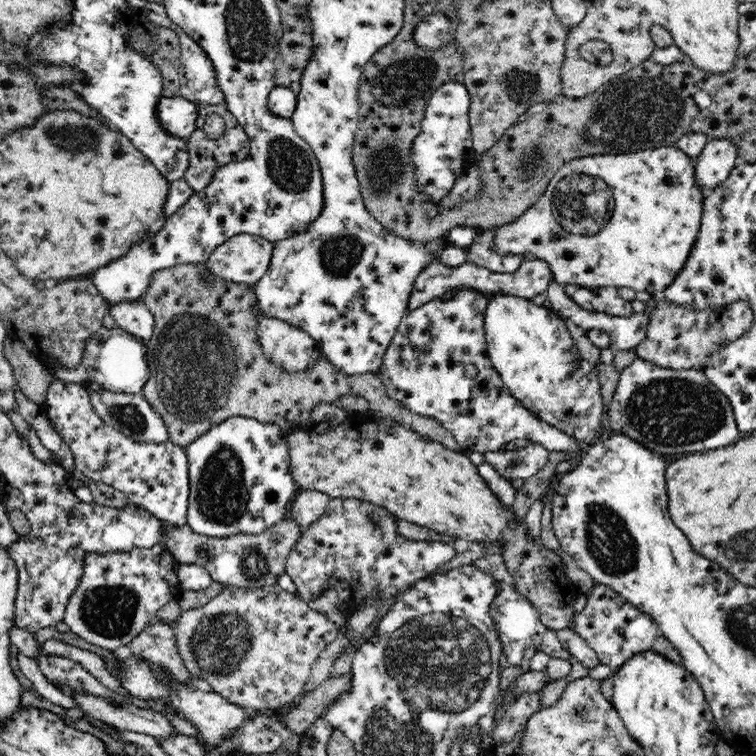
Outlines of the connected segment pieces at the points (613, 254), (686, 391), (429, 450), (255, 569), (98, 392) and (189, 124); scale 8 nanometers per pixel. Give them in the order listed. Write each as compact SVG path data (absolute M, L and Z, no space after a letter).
M676 144L656 147L647 151L636 151L633 153L600 153L594 156L583 156L575 158L570 162L564 163L556 176L549 182L545 194L540 198L534 207L530 207L522 216L519 216L510 224L502 225L494 229L493 250L498 255L529 255L540 260L548 261L551 264L552 272L555 273L555 281L562 285L578 285L588 288L616 287L621 286L633 288L636 292L645 290L652 296L660 296L664 288L668 288L675 282L676 276L683 270L687 263L688 256L691 255L692 248L695 247L696 238L698 238L700 224L703 219L703 204L705 193L702 192L702 185L696 181L694 168L696 168L696 158L688 157L684 151L680 151Z
M641 359L634 360L621 371L612 402L606 407L604 424L605 429L627 436L657 456L713 451L734 444L744 435L736 424L729 399L715 388L701 370L661 368Z
M372 412L348 414L342 424L316 434L297 429L287 436L291 455L291 470L296 484L308 489L324 492L331 498L357 499L372 503L395 515L397 519L428 528L454 540L467 541L502 540L502 558L508 574L514 578L515 589L539 612L543 625L550 630L564 630L574 618L574 604L581 592L564 572L562 558L530 538L528 528L516 522L515 512L496 499L487 481L479 474L467 454L446 448L443 444L420 436L410 428L398 424L391 418L380 418Z
M289 517L279 520L274 526L267 528L264 532L257 535L238 533L224 538L198 534L187 524L180 527L172 525L170 530L166 532L166 538L163 539L163 544L170 552L170 556L173 556L180 564L199 564L203 566L209 572L213 582L237 586L238 588L262 588L276 585L278 576L286 573L286 558L290 556L294 544L302 538L303 531L302 527L294 519Z
M85 381L85 391L88 392L89 404L93 411L100 417L102 423L109 427L114 427L118 432L129 436L132 440L141 443L168 443L168 427L164 424L163 416L157 413L152 406L145 400L142 393L126 394L114 393L105 390L100 384L94 381Z
M164 97L159 100L158 115L160 125L172 136L190 137L198 120L199 106L195 101L178 97Z

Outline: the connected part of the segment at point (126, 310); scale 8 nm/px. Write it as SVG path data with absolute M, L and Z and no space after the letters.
M142 300L109 304L116 326L138 339L150 339L155 332L153 314Z

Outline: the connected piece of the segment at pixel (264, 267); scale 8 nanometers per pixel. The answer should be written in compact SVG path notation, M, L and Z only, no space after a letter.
M249 234L232 236L224 244L216 247L216 250L212 252L208 260L204 263L205 268L201 270L201 276L198 278L201 279L202 286L204 273L211 274L211 276L215 276L215 278L219 278L220 280L229 280L236 284L247 284L247 288L252 289L252 295L254 295L256 284L259 283L259 280L263 278L268 270L270 256L272 256L274 247L275 243L261 236Z

